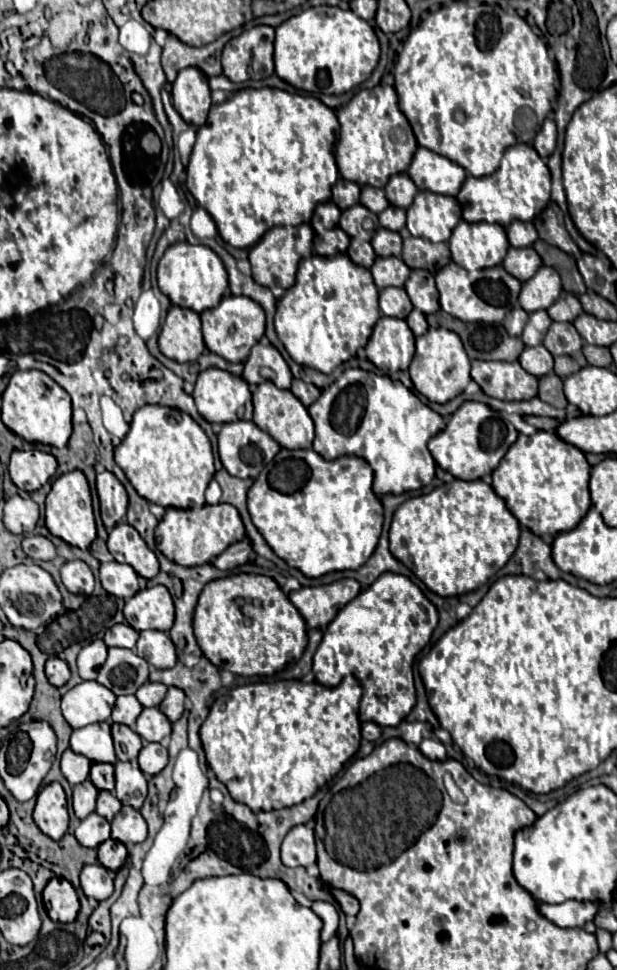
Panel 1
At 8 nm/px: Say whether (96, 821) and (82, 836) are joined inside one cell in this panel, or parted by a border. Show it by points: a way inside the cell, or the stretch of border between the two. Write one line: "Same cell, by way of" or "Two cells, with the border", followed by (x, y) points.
Same cell, by way of (87, 826)

